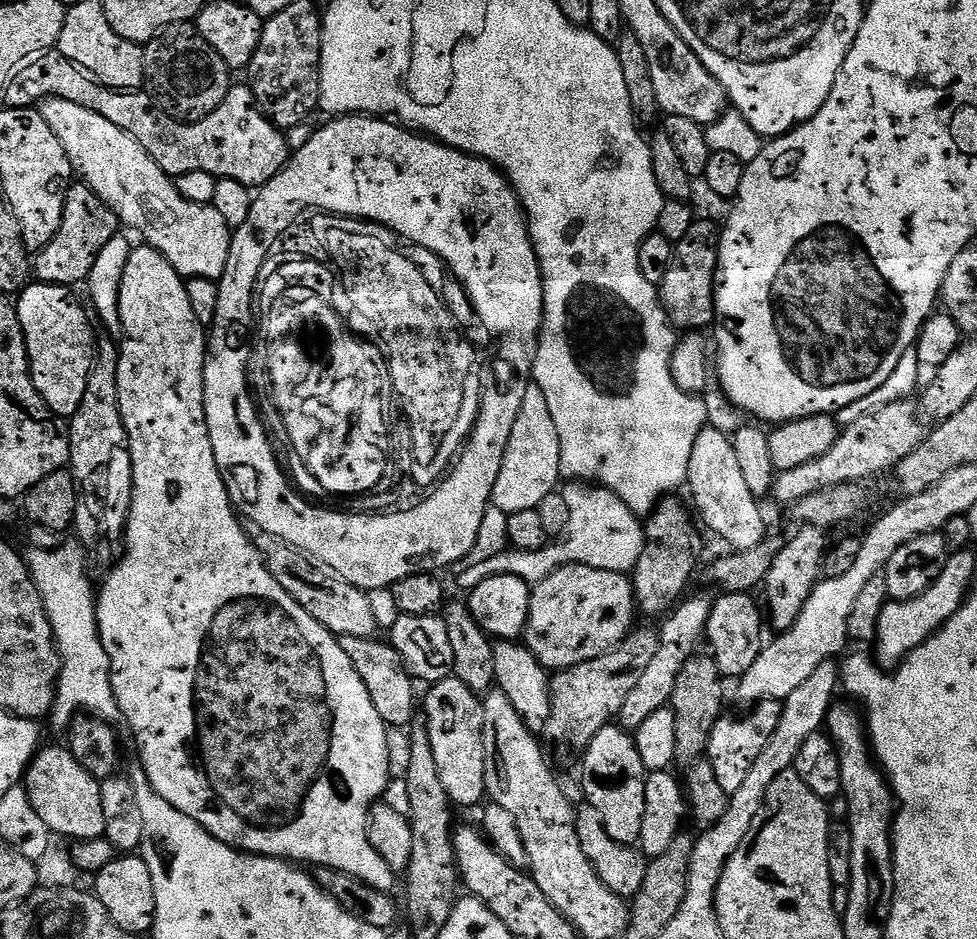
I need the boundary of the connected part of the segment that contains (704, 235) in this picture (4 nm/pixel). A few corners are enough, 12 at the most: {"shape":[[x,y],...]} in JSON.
{"shape":[[697,219],[658,286],[681,333],[711,329],[721,229]]}

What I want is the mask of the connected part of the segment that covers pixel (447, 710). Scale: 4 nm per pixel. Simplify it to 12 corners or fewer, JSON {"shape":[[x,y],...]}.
{"shape":[[453,674],[427,689],[438,778],[453,805],[486,796],[484,705]]}

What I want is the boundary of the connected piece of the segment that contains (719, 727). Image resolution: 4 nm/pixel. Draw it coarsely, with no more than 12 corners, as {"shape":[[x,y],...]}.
{"shape":[[783,703],[721,715],[707,759],[728,797],[766,750]]}

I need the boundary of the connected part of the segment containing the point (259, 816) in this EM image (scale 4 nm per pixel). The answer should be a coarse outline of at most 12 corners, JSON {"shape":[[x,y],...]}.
{"shape":[[122,274],[126,551],[96,621],[139,767],[254,856],[391,893],[390,729],[270,574],[206,328]]}

